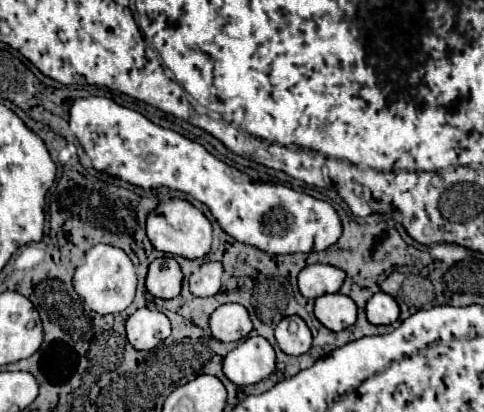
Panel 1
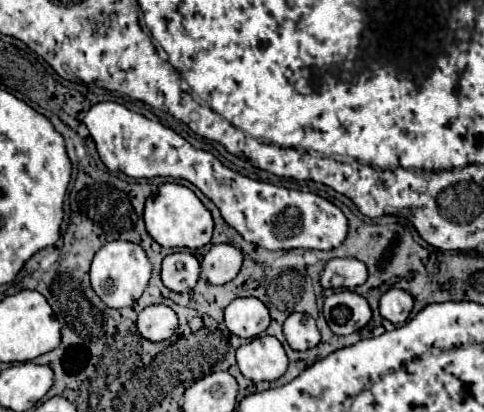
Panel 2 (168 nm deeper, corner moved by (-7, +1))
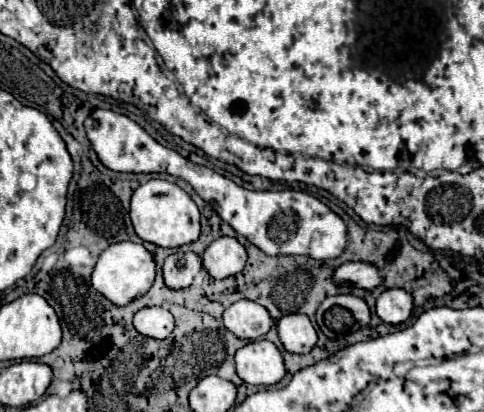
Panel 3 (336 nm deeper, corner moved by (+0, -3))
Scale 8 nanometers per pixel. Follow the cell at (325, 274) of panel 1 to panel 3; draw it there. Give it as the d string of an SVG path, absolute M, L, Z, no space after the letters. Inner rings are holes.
M346 262L334 274L334 282L338 286L358 286L364 290L378 288L382 280L384 278L380 276L380 270L368 262Z

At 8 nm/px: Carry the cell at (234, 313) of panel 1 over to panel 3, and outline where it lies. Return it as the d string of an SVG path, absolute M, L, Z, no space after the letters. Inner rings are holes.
M252 300L234 302L230 308L224 310L222 322L232 334L246 340L258 340L272 328L268 310Z

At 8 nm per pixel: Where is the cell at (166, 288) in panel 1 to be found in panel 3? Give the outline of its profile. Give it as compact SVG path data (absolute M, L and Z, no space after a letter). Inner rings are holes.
M176 252L166 258L164 266L164 282L172 290L188 288L194 276L202 270L202 258L194 252Z

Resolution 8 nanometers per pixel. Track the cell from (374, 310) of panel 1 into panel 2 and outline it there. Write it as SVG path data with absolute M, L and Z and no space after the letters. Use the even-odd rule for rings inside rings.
M387 290L379 300L379 312L393 324L403 324L413 308L413 298L405 290Z

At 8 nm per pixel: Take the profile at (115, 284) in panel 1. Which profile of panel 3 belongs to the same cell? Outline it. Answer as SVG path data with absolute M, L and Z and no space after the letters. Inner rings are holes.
M118 242L108 246L96 262L96 268L92 272L92 286L104 294L110 302L116 306L126 306L128 302L140 298L150 290L156 278L156 262L154 256L142 246L134 242Z

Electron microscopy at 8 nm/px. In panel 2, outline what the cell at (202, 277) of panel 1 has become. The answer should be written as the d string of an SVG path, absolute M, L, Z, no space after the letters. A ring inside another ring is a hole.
M215 244L201 262L201 274L209 284L221 286L231 282L241 268L243 254L231 244Z

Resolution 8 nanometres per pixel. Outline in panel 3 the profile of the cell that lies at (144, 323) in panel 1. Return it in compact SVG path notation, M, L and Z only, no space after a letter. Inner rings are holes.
M148 306L136 312L134 316L134 328L154 340L164 340L174 330L174 318L172 314L162 306Z

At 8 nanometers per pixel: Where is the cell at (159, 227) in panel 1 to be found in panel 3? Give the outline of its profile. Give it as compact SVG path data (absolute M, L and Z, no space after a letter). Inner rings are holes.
M152 178L142 184L130 200L130 220L134 224L136 234L162 248L178 248L182 244L190 244L200 236L200 210L194 200L174 182L164 178Z

